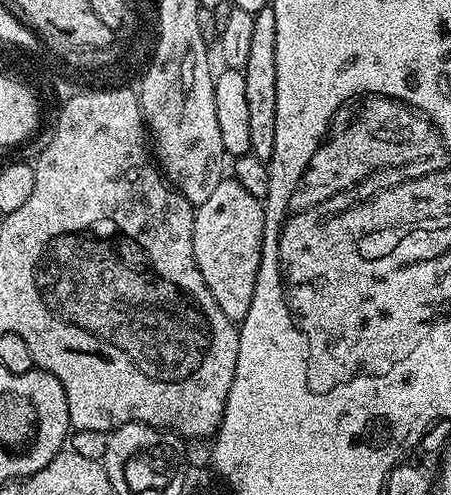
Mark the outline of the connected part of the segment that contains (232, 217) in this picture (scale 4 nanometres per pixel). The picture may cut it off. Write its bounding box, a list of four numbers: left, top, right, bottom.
[194,180,265,324]

